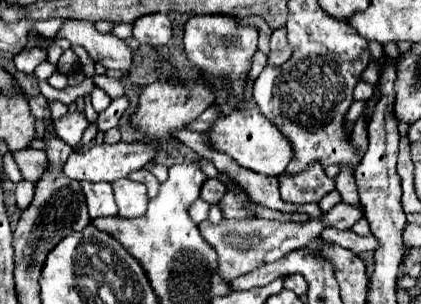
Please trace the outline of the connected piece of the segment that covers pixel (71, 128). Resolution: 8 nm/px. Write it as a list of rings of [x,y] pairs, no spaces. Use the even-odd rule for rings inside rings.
[[[76,111],[76,113],[64,115],[58,123],[54,123],[54,129],[56,129],[58,137],[62,137],[62,141],[66,141],[68,145],[76,147],[76,145],[80,143],[82,133],[86,131],[88,125],[90,125],[90,123],[88,123],[86,115],[80,113],[80,111]]]

